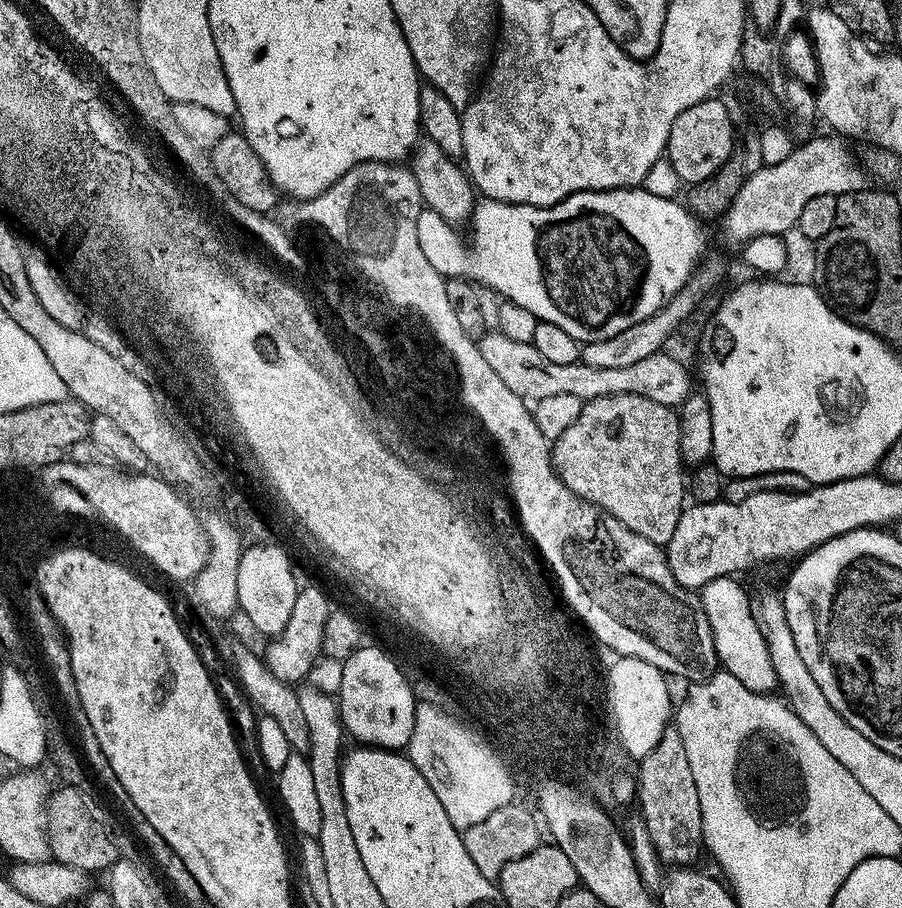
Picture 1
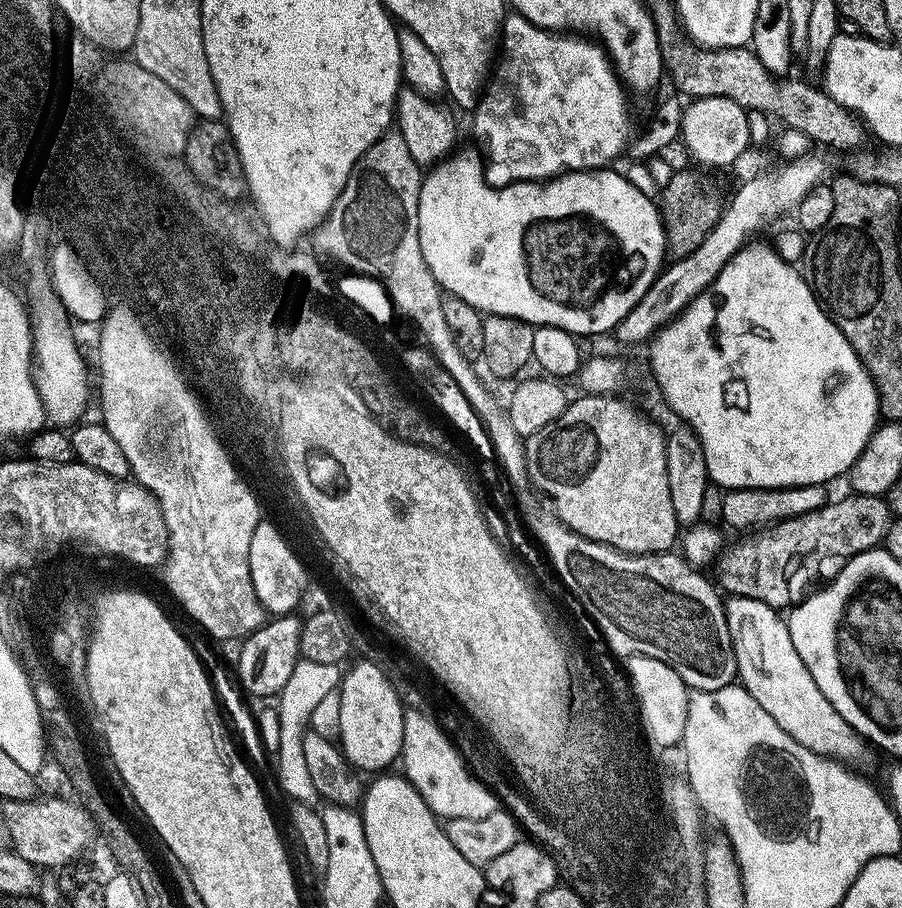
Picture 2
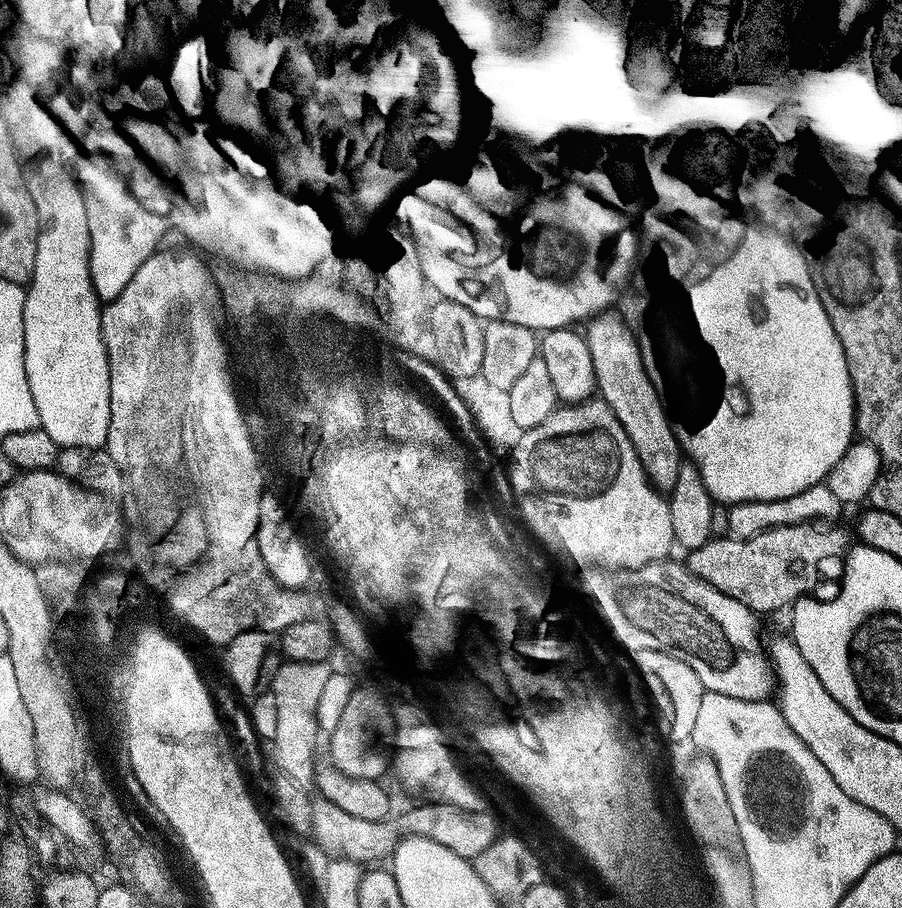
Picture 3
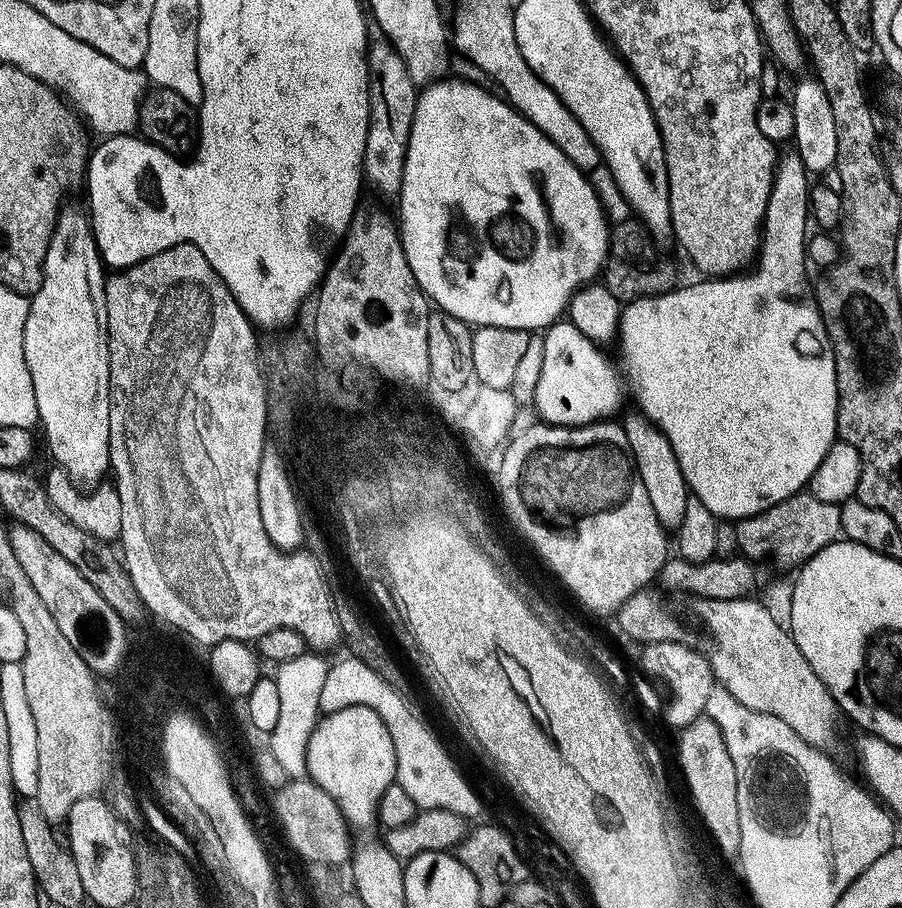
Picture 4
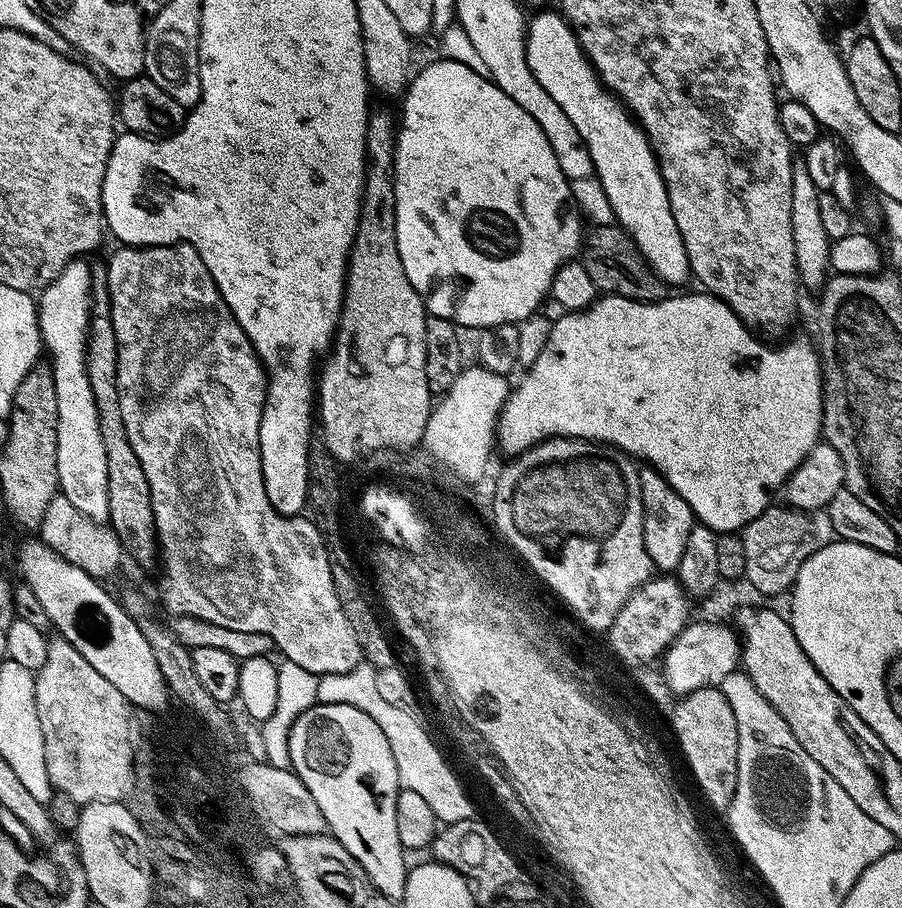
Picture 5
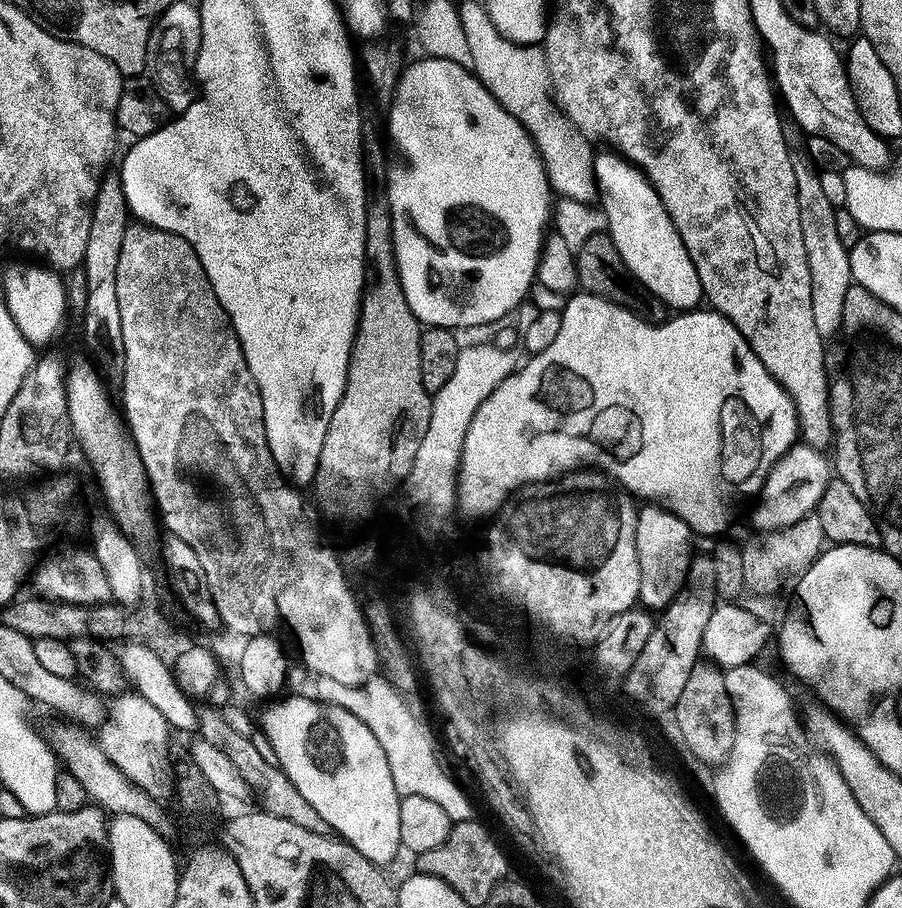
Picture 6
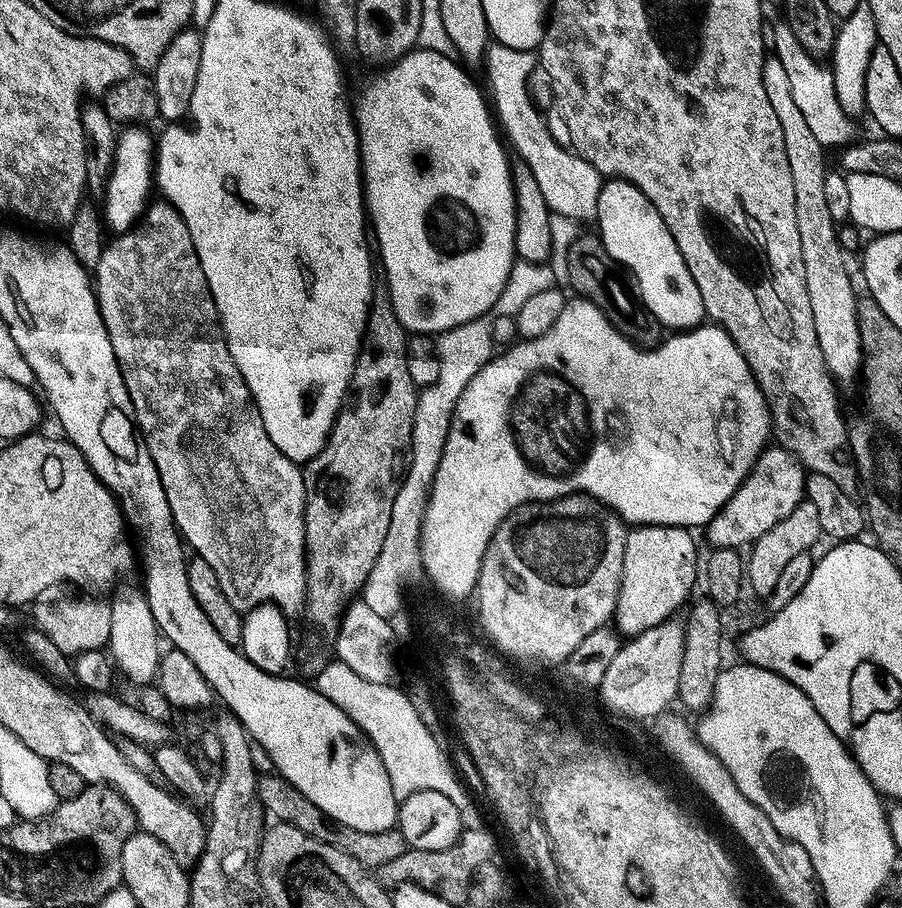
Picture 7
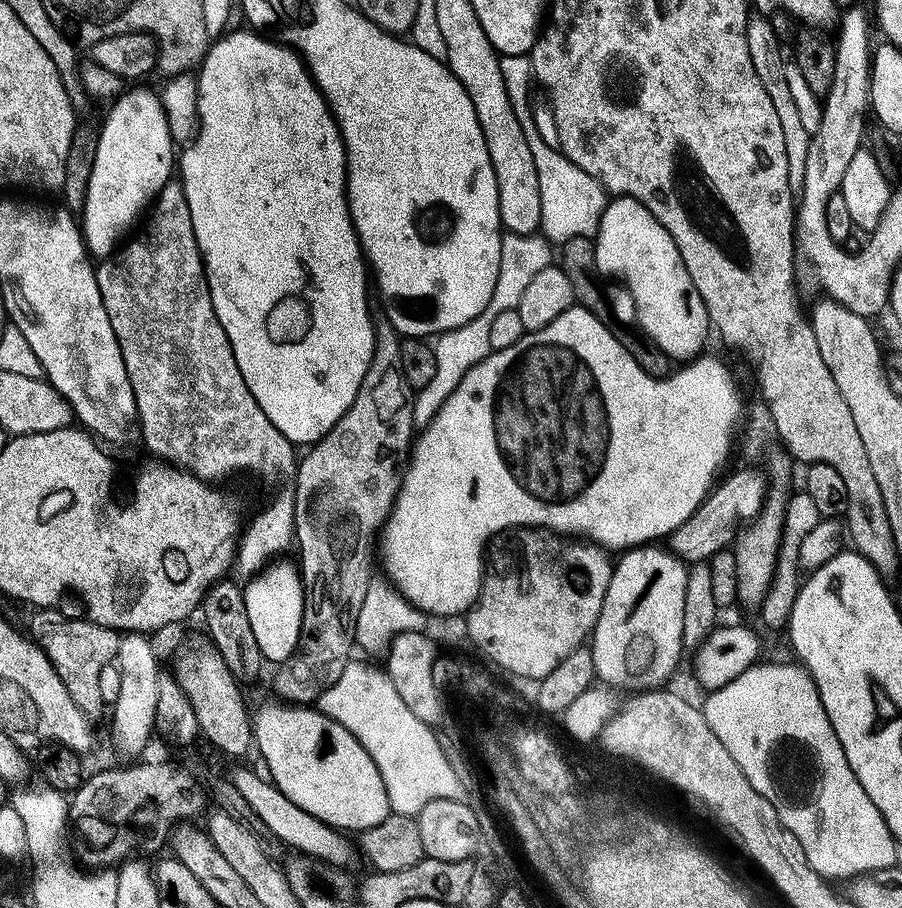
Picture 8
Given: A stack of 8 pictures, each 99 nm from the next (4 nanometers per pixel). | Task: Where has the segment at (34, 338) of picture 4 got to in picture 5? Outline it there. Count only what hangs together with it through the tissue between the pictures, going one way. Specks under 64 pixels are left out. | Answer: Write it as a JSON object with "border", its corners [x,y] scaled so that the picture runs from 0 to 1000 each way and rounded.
{"border":[[[96,285],[80,286],[48,318],[42,326],[42,343],[44,346],[44,372],[50,384],[58,387],[55,404],[60,425],[64,434],[64,526],[65,541],[95,570],[119,574],[120,570],[120,528],[118,526],[118,491],[113,491],[113,474],[109,469],[109,447],[104,441],[104,430],[101,428],[95,399],[98,394],[98,355],[102,341],[102,297]]]}

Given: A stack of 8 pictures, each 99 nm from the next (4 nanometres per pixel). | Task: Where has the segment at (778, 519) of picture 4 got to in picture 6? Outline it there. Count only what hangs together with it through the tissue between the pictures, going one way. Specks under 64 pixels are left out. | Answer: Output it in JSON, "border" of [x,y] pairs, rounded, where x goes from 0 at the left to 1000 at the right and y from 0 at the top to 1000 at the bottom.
{"border":[[[901,566],[889,570],[889,575],[880,575],[880,579],[864,581],[861,586],[844,586],[837,593],[839,595],[824,596],[823,599],[825,646],[830,653],[855,656],[863,653],[878,633],[890,631],[909,613],[914,589],[911,579],[907,579],[907,570]]]}

